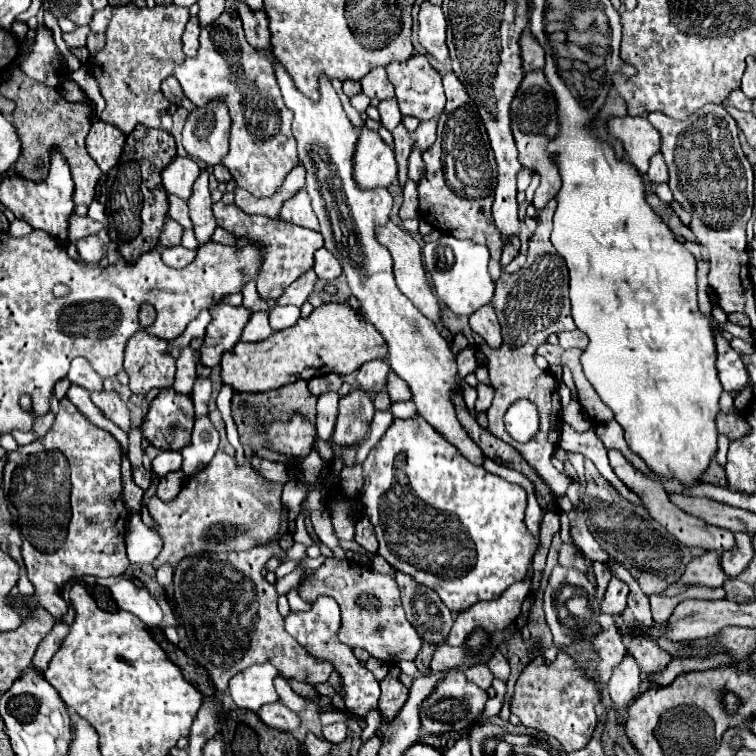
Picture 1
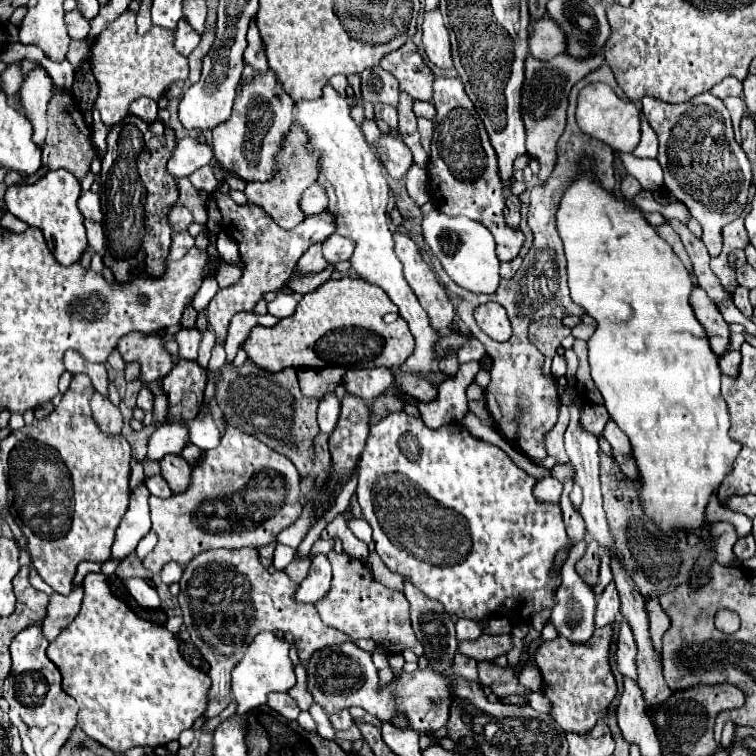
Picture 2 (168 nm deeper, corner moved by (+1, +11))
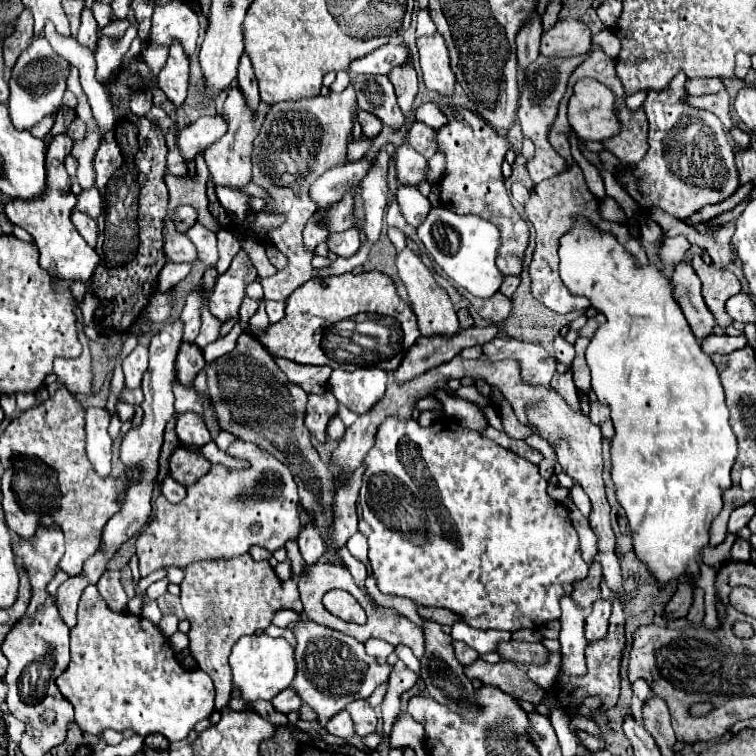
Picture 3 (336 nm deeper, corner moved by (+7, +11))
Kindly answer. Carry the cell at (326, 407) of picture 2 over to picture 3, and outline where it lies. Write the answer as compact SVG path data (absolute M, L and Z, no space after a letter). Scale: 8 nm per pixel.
M339 415L333 417L333 421L329 421L329 425L327 425L327 437L339 441L343 437L343 431L345 431L345 425L343 425L341 417Z

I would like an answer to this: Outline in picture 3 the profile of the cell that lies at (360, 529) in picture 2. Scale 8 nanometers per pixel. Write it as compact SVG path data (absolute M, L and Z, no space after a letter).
M355 533L349 541L347 541L347 549L357 557L361 559L363 563L367 563L367 541L365 541L365 535L363 533Z

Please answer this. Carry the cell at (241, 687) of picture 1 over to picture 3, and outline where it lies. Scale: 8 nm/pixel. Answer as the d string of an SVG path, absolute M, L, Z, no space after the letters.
M269 635L241 637L231 651L229 663L233 669L233 685L245 703L257 699L271 701L279 691L287 689L295 677L295 655L293 647L285 639L273 639Z

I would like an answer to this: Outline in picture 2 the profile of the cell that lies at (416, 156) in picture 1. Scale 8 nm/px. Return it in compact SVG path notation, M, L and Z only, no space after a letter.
M413 165L407 173L407 193L415 201L417 207L423 207L429 201L429 191L427 191L427 173L425 169L419 169Z

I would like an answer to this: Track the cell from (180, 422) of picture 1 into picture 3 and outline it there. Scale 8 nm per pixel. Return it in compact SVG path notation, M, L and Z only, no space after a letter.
M181 343L177 361L175 361L175 373L177 373L177 381L185 387L193 387L193 381L197 377L197 373L205 367L205 359L203 353L197 349L197 345L189 345L189 343Z

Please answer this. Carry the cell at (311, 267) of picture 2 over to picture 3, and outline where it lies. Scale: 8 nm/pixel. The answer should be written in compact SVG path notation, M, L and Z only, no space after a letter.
M307 223L305 225L305 229L303 229L303 239L305 239L305 249L307 251L315 251L315 247L321 243L321 241L327 241L327 237L329 237L329 231L325 231L325 229L321 229L321 227L317 227L315 223Z

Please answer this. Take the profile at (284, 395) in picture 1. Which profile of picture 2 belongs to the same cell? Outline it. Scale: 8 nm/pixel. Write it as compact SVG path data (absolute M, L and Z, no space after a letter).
M245 361L241 367L233 363L225 363L219 371L211 373L217 381L215 399L221 407L229 425L235 425L243 433L249 433L275 449L277 453L289 457L297 467L301 477L307 477L313 469L315 447L313 439L319 433L317 425L317 407L319 401L313 397L305 397L299 391L295 369L283 369L271 373L267 369L259 369L253 361Z

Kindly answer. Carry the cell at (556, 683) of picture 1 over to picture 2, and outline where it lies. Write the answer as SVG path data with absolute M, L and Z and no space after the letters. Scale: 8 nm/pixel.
M613 627L595 629L593 637L585 645L557 637L553 641L543 641L537 649L535 661L543 673L543 691L553 705L553 719L567 733L583 733L591 729L601 717L605 717L611 701L617 695L617 683L609 665L609 649L613 639Z

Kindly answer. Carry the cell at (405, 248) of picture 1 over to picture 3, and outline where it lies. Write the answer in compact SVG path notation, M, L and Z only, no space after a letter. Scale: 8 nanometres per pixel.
M405 247L403 251L397 253L397 269L399 269L401 281L407 287L409 301L411 301L413 311L417 315L421 335L425 335L425 337L431 337L431 335L447 335L447 337L451 337L451 335L455 335L457 329L459 329L459 321L457 321L457 313L453 309L453 303L451 303L447 291L437 285L437 281L433 279L429 267L423 265L419 255L413 253L409 247Z

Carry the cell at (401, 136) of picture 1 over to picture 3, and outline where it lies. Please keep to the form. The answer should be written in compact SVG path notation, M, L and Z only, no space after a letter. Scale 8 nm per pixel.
M409 63L407 67L397 67L389 73L389 79L395 87L395 93L397 93L397 101L399 101L399 107L405 115L411 113L413 109L413 101L415 101L415 95L417 95L417 73L413 69L413 65Z

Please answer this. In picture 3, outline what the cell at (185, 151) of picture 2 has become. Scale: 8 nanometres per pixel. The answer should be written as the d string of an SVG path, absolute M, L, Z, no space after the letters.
M221 115L215 117L199 117L189 127L181 129L177 135L177 147L183 161L193 161L199 153L203 153L209 145L217 143L227 131L227 125Z

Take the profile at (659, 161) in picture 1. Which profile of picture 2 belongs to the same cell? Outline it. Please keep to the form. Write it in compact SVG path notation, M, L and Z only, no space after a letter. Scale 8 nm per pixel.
M641 115L641 141L639 141L637 149L633 151L633 155L635 157L651 157L651 159L657 157L657 135L643 115Z

